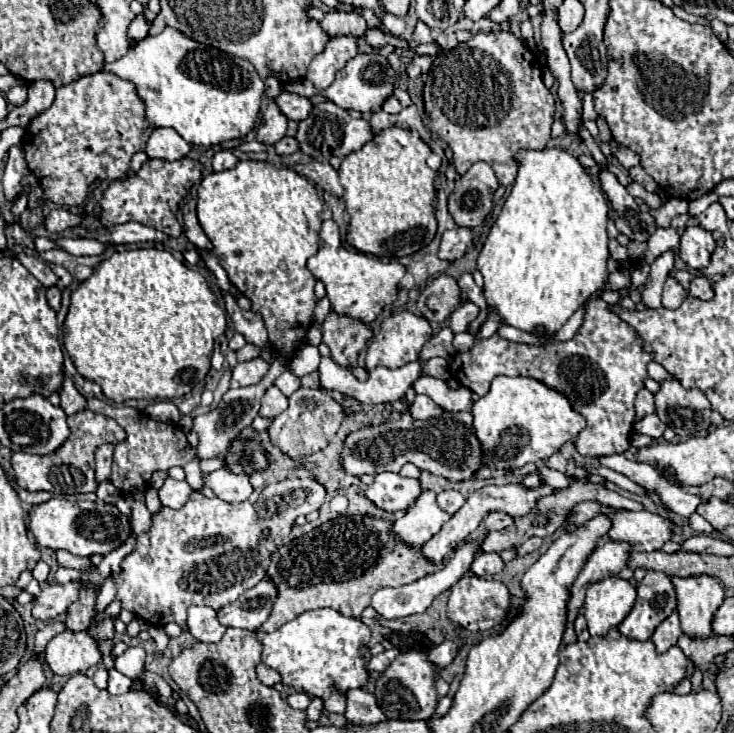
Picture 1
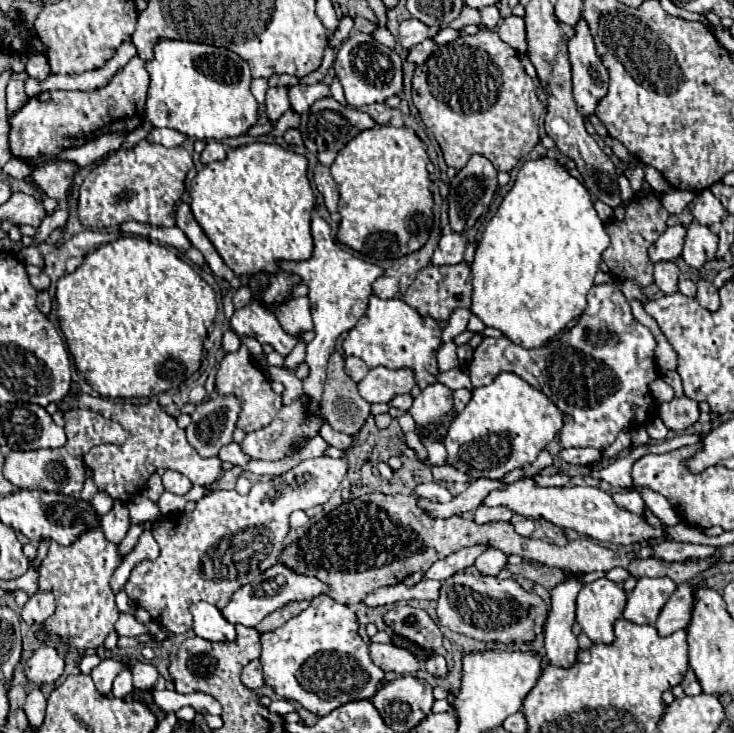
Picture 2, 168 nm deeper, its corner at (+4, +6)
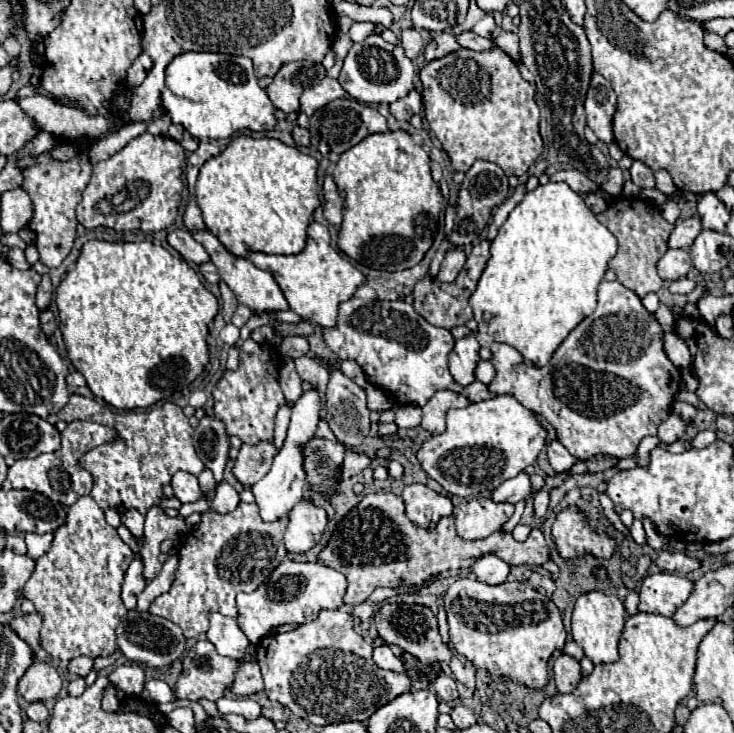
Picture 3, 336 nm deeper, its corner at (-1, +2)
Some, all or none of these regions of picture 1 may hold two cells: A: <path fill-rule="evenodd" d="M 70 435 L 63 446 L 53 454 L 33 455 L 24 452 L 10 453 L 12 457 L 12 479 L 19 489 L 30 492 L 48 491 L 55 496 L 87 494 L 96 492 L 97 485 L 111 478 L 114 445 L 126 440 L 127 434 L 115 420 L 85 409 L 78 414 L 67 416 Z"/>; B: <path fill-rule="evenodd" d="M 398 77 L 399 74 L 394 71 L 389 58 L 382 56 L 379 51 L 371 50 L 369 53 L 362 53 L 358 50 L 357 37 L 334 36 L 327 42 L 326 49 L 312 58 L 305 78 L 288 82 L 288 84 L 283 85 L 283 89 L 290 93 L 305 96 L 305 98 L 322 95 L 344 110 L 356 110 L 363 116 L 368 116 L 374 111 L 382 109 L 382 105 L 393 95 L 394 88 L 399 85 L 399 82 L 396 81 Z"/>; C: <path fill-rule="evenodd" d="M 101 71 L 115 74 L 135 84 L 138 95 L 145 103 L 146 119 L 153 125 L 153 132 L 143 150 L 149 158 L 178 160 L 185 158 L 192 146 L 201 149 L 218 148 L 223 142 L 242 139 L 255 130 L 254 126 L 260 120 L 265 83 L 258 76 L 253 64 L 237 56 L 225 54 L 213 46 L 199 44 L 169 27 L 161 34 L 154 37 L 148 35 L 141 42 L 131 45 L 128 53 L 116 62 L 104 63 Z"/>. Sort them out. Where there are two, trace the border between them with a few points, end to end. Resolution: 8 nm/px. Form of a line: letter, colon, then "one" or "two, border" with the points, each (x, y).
A: two, border (113, 445), (107, 442), (94, 452), (94, 481), (97, 484)
B: two, border (359, 52), (335, 74), (334, 79), (322, 90), (304, 78)
C: two, border (153, 127), (172, 127), (191, 146)

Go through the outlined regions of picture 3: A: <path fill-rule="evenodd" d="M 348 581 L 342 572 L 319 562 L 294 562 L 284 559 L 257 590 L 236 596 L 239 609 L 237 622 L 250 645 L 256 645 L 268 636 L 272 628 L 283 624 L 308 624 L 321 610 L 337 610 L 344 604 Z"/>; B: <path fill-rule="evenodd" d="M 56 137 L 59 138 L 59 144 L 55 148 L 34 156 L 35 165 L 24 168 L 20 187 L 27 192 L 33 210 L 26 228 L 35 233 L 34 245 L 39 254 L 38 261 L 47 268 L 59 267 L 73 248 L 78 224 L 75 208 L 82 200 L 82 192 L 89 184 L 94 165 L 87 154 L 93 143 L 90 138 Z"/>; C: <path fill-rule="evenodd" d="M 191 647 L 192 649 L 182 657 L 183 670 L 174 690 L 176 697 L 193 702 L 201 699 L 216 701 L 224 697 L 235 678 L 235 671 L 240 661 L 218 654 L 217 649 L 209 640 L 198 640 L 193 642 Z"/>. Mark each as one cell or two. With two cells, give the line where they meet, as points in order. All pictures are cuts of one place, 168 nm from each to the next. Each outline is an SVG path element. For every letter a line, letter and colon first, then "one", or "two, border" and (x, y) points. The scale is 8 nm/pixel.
A: one
B: one
C: one

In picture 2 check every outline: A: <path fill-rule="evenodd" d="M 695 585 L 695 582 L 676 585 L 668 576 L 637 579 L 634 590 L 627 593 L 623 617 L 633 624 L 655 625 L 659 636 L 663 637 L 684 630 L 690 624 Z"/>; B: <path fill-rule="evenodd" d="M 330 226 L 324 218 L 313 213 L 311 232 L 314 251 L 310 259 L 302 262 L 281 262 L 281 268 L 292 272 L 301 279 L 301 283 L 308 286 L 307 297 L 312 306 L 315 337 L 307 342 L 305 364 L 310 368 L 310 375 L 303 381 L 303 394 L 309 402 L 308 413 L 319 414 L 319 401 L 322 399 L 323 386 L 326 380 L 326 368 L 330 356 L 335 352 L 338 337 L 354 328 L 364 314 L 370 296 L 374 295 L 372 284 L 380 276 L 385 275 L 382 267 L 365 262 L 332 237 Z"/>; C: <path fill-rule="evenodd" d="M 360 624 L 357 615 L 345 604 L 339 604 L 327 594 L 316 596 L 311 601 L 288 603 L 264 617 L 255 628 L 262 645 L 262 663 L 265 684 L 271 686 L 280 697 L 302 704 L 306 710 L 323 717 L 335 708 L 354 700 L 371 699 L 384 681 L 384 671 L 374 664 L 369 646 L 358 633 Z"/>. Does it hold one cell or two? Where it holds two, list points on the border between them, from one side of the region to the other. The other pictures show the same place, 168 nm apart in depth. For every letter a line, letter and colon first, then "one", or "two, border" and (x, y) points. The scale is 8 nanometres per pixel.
A: two, border (677, 585), (659, 611), (655, 624)
B: one
C: two, border (310, 601), (304, 609), (280, 626), (261, 633)

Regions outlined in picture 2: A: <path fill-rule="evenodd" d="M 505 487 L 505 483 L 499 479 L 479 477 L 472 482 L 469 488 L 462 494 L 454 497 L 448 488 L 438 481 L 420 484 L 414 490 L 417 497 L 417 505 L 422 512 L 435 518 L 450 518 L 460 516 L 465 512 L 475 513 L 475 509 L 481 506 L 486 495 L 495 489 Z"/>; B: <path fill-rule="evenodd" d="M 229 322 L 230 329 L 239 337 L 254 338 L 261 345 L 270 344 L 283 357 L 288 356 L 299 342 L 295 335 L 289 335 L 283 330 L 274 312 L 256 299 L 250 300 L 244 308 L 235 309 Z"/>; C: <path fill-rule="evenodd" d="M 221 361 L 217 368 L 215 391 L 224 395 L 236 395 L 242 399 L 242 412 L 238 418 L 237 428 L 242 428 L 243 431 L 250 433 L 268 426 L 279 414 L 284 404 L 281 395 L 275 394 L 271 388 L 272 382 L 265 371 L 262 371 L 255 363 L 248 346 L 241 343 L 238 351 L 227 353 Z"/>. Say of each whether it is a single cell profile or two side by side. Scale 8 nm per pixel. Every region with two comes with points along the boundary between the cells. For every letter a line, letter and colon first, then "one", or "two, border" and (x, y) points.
A: two, border (417, 497), (438, 502), (446, 502), (455, 497)
B: one
C: one

